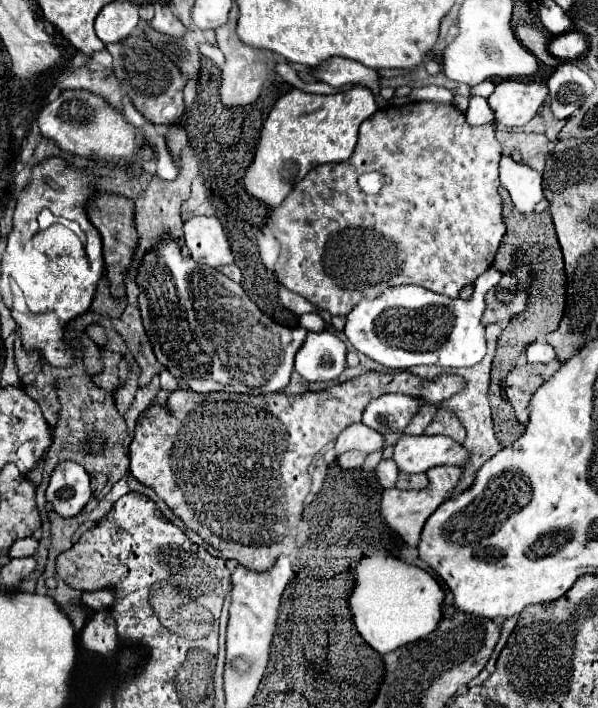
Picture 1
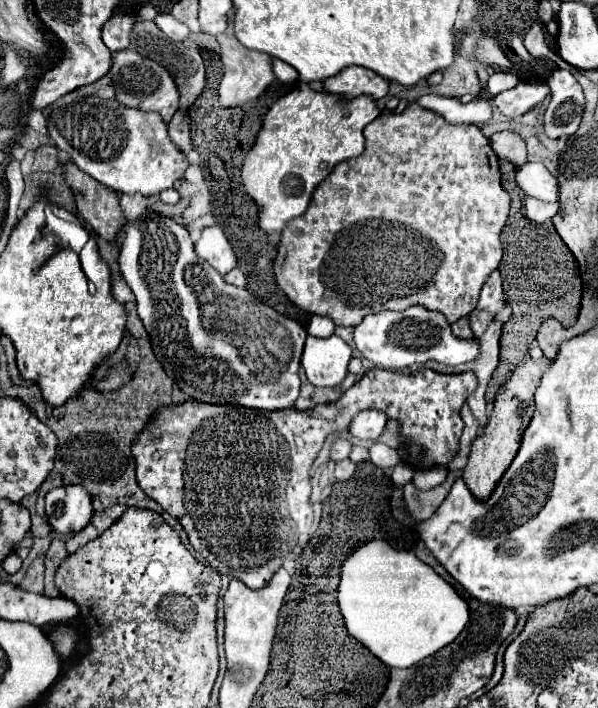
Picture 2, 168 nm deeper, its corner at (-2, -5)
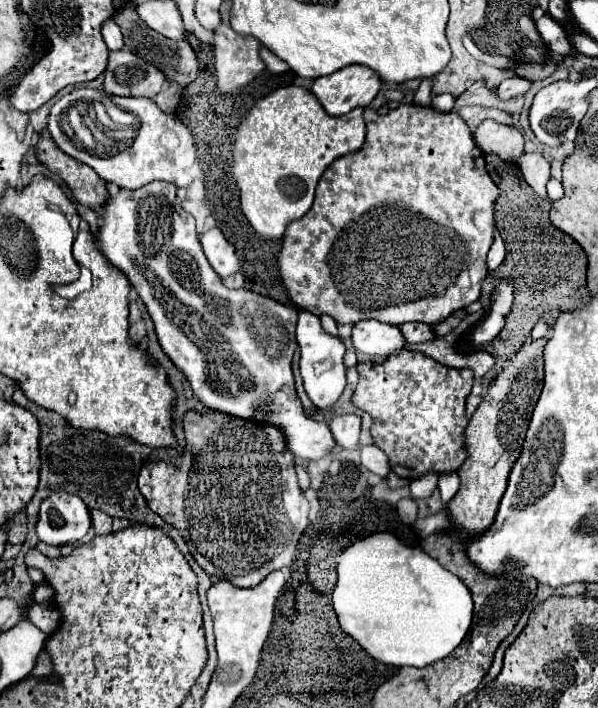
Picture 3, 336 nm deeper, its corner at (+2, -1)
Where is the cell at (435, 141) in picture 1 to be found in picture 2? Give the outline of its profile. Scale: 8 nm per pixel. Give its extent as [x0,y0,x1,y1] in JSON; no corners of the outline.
[275,103,509,327]

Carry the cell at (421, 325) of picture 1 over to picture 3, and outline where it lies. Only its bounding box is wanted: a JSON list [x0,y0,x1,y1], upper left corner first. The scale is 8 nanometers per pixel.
[353,321,407,357]

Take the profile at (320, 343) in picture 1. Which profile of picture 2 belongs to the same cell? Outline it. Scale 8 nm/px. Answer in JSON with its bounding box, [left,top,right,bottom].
[301,335,351,387]

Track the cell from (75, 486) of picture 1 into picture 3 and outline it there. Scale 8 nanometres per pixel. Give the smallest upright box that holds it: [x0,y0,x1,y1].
[37,491,91,545]

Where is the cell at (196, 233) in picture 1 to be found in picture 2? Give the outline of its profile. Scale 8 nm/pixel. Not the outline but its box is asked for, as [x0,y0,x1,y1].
[195,225,237,275]

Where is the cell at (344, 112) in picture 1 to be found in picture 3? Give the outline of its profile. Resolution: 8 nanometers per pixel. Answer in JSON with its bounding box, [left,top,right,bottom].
[233,85,365,239]

